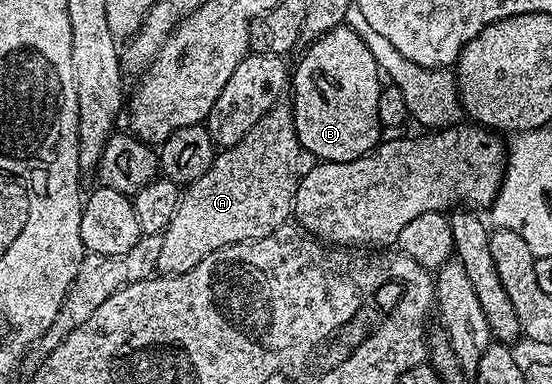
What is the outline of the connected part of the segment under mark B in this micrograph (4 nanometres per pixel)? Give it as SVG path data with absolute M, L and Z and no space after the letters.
M342 25L323 33L315 42L304 48L305 56L291 71L291 102L297 142L302 152L314 155L323 163L346 163L362 159L383 139L379 121L379 93L383 86L383 72L378 67L371 49L348 25Z

